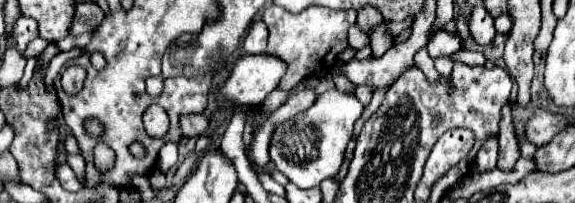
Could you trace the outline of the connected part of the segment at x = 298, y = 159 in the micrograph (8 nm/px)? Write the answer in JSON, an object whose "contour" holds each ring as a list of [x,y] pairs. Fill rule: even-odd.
{"contour":[[[337,89],[321,93],[315,105],[305,111],[307,121],[289,121],[277,125],[269,145],[271,163],[297,187],[317,187],[323,179],[337,175],[345,159],[347,143],[353,137],[353,123],[361,117],[361,113],[363,103],[355,99],[355,95],[341,93]],[[313,149],[317,149],[317,153],[313,153]]]}

